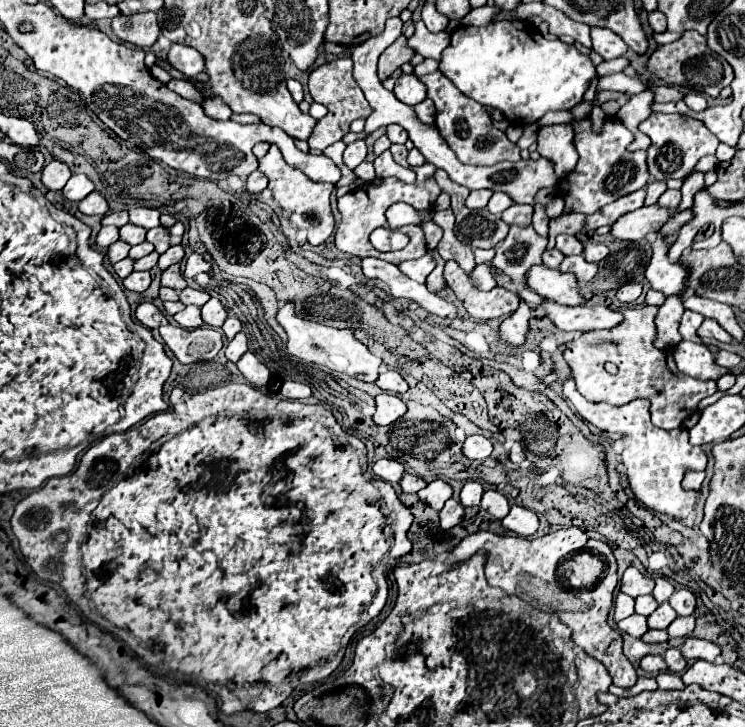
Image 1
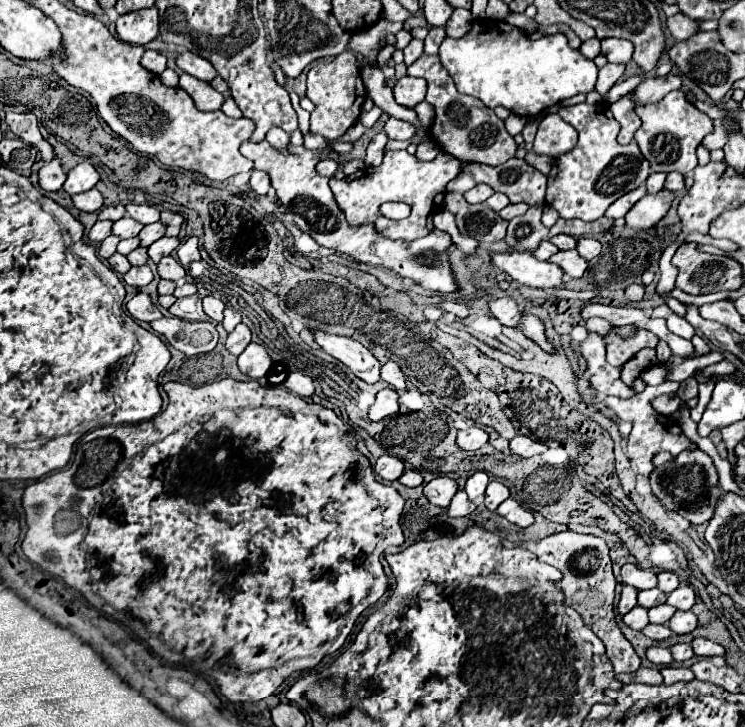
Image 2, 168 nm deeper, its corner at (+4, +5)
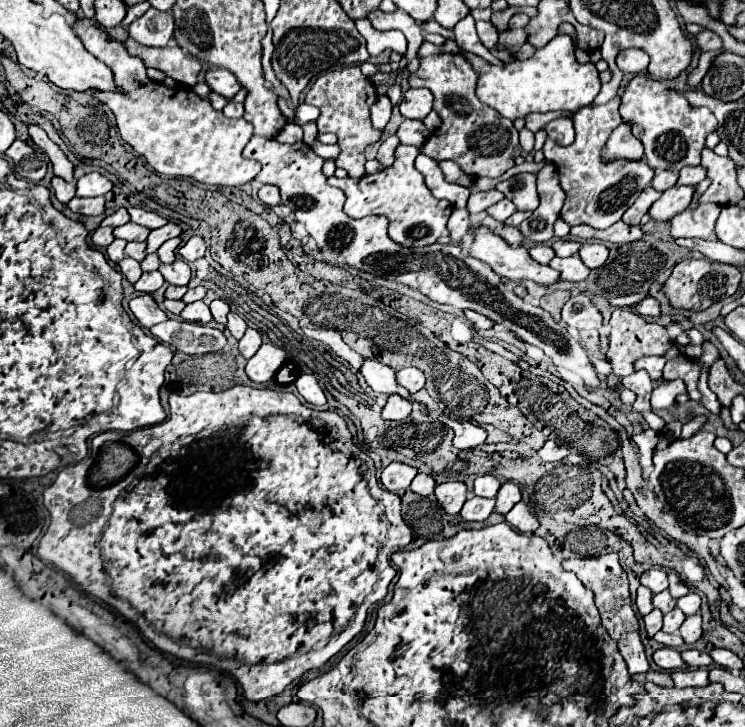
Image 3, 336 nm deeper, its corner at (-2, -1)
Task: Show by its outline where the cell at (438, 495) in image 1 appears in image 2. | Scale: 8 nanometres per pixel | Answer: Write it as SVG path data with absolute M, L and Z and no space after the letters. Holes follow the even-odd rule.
M435 477L425 485L423 493L433 505L439 505L439 507L445 509L451 503L457 489L459 489L459 485L457 485L455 479L451 479L451 477Z

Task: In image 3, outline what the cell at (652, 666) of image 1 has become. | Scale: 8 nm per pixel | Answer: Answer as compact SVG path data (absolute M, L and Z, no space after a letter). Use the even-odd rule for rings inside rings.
M661 647L653 653L653 661L657 667L661 667L663 671L675 671L675 669L687 669L685 661L681 659L681 653L675 649L667 649Z

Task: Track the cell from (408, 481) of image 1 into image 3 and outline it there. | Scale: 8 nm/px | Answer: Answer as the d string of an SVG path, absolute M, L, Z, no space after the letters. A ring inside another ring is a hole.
M417 473L417 477L411 481L411 491L413 493L419 493L419 495L431 495L435 489L435 481L431 475L425 475L425 473Z

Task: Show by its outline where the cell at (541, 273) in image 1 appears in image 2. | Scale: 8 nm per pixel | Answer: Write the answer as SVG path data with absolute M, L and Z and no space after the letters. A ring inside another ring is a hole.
M505 251L491 253L491 259L497 267L501 267L511 279L521 285L549 289L563 285L563 273L557 265L549 261L535 259L529 251Z

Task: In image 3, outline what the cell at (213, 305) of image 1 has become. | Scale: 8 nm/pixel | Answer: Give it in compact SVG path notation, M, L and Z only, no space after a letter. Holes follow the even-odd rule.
M215 299L215 301L211 301L211 313L213 313L213 319L217 321L217 323L221 323L221 325L225 325L227 323L227 313L229 313L229 305L223 301L223 299Z

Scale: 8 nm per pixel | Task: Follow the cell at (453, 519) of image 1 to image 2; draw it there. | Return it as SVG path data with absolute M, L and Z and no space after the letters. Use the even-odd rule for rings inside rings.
M459 489L457 495L453 497L449 509L447 509L447 515L449 515L449 517L465 517L465 515L473 513L475 507L477 507L477 505L467 499L467 493L465 493L463 489Z

